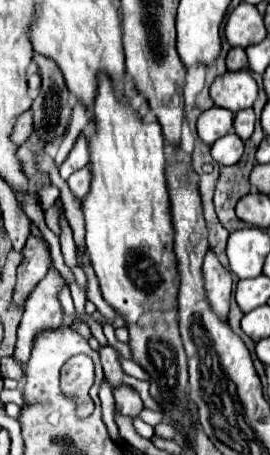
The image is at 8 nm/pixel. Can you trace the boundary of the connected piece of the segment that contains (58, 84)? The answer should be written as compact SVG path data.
M33 54L33 60L39 68L41 76L41 94L33 100L33 132L29 136L29 144L43 140L51 144L67 134L71 120L71 92L59 72L59 66L43 56Z

